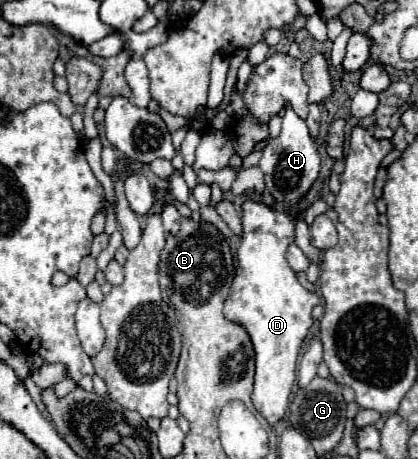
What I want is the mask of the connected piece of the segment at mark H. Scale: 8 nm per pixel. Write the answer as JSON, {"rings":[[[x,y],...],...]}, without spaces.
{"rings":[[[288,109],[282,117],[282,133],[278,139],[270,139],[262,159],[260,159],[260,169],[266,179],[266,189],[278,203],[288,203],[296,205],[312,187],[312,183],[318,179],[320,171],[320,155],[316,149],[314,139],[308,133],[306,123],[292,111]]]}

